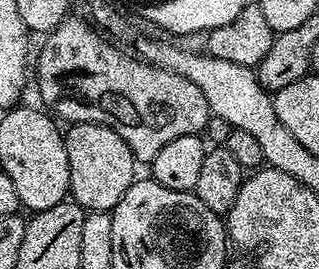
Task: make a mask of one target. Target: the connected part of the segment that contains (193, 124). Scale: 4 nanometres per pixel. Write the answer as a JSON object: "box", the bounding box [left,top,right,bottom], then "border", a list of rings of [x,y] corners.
{"box":[36,18,212,162],"border":[[[73,18],[63,20],[60,27],[43,39],[46,41],[43,42],[42,49],[39,52],[37,49],[36,52],[38,96],[59,121],[66,120],[67,125],[103,124],[116,130],[116,134],[120,134],[120,138],[128,142],[128,150],[132,150],[134,159],[138,162],[156,158],[156,154],[160,154],[160,150],[164,150],[164,146],[168,146],[168,142],[173,142],[175,138],[205,133],[206,123],[212,113],[208,102],[204,102],[204,94],[200,94],[197,86],[192,86],[192,82],[163,68],[151,68],[137,58],[129,60],[122,56],[116,45],[101,40],[97,31],[90,32],[91,25],[87,24]]]}

